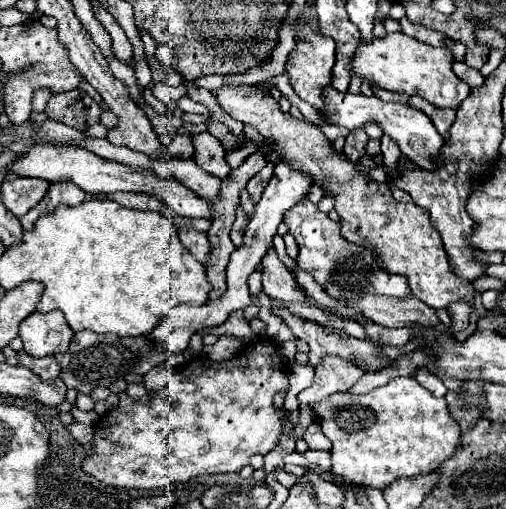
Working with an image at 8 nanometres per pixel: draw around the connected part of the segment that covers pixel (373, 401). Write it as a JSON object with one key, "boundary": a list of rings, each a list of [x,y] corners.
{"boundary":[[[396,377],[364,395],[338,391],[328,395],[324,401],[310,403],[310,409],[322,427],[322,433],[332,441],[332,473],[354,485],[386,489],[398,477],[432,473],[438,469],[438,465],[452,457],[460,445],[460,429],[456,429],[456,421],[452,421],[448,415],[446,401],[436,399],[414,377]]]}

